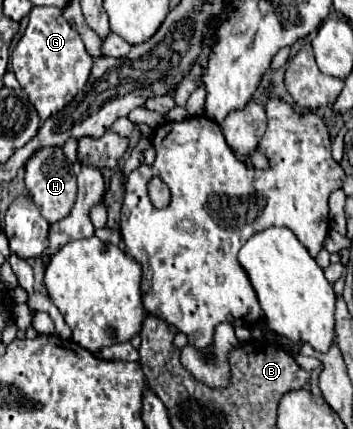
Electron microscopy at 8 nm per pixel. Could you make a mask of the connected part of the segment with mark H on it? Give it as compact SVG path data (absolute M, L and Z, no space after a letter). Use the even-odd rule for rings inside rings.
M42 147L24 165L26 189L30 191L36 207L40 209L42 217L48 223L56 223L56 221L64 219L70 213L70 209L74 207L74 201L76 201L76 173L70 171L70 169L74 169L74 163L66 159L62 147Z

